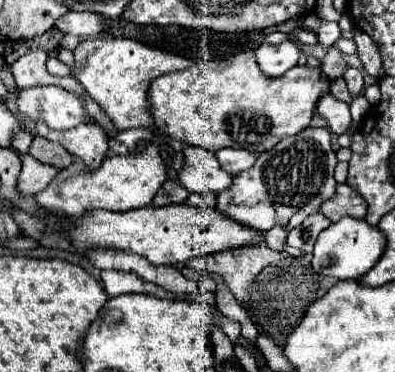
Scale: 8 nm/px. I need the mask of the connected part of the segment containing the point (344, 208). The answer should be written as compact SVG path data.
M337 184L335 196L331 200L321 204L321 212L331 220L337 222L343 216L353 216L353 218L365 218L367 214L367 202L363 196L359 196L351 186L347 184Z

